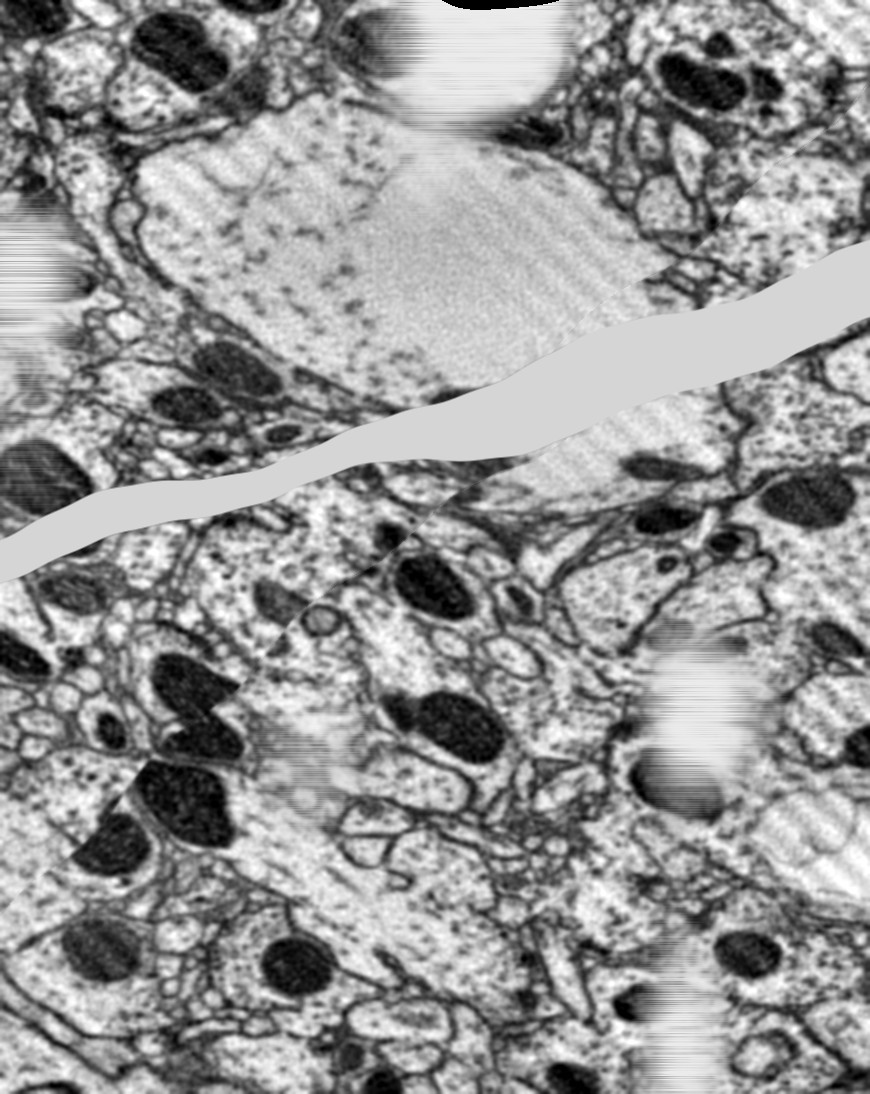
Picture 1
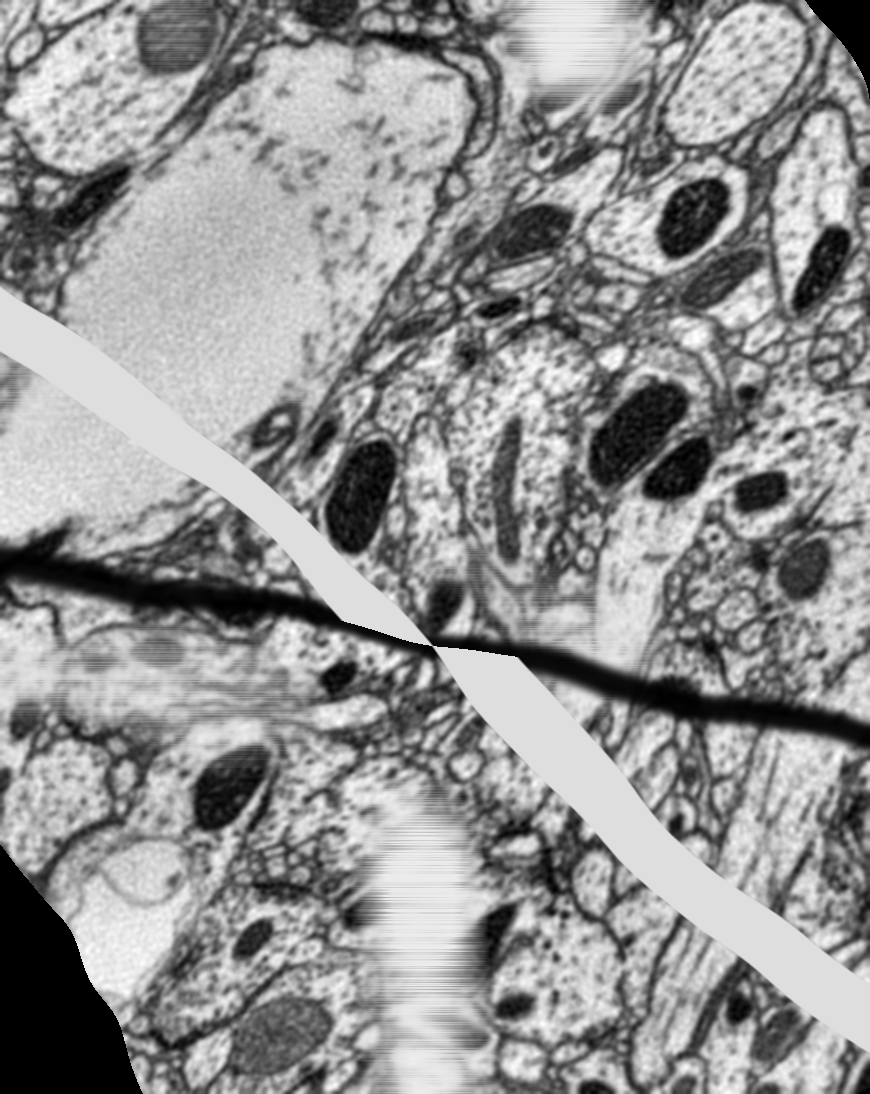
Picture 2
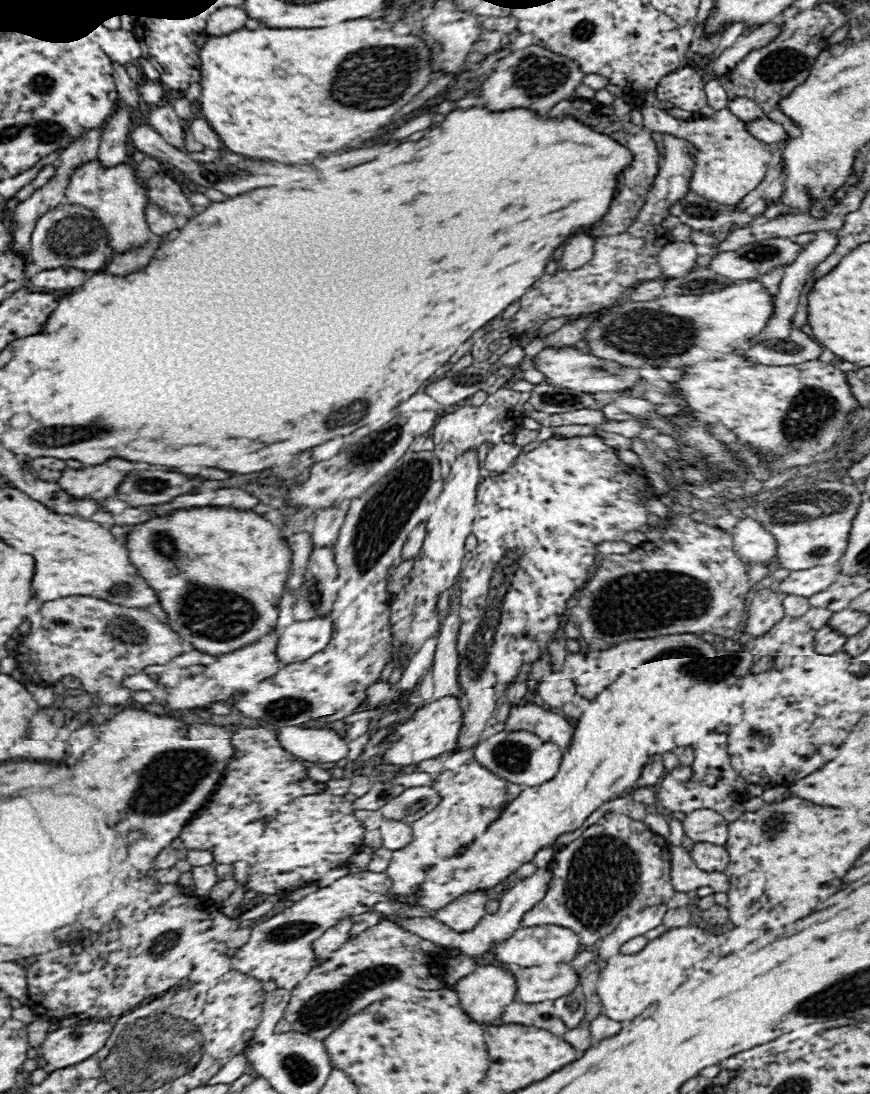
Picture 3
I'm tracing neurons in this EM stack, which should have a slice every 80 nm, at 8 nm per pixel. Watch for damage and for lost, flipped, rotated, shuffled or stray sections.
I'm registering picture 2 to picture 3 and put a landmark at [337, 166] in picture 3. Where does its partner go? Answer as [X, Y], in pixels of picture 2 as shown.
[178, 137]

